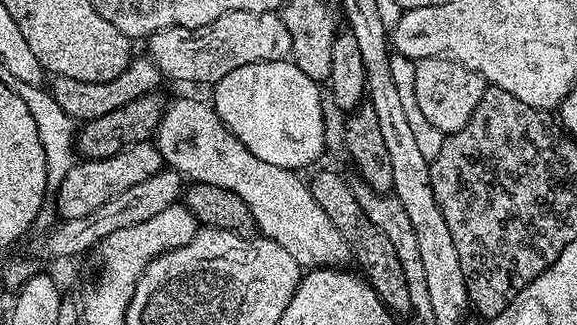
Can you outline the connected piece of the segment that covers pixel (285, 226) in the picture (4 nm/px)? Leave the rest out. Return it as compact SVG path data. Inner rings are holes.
M192 97L169 100L154 134L154 144L163 164L181 178L234 191L234 195L250 207L257 230L278 243L278 247L283 247L305 270L344 267L352 261L352 249L342 231L330 223L326 211L318 207L309 182L303 181L295 169L274 167L274 163L266 163L258 159L258 155L246 151L207 100L195 101Z

